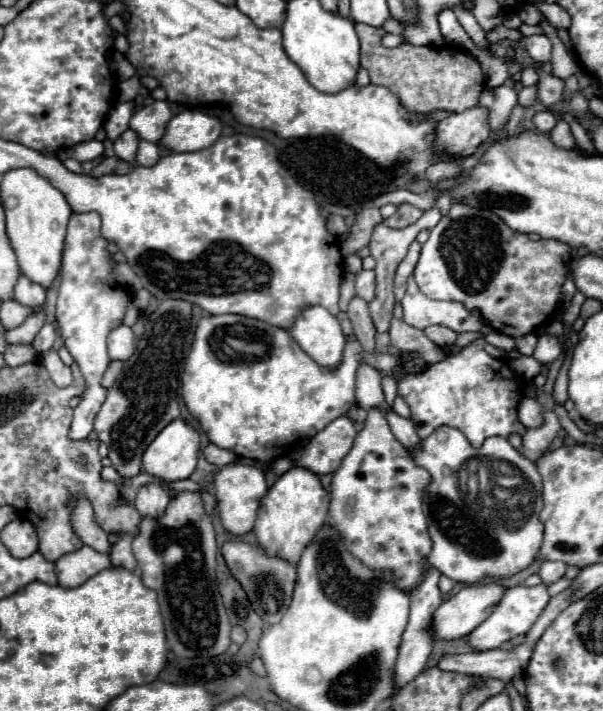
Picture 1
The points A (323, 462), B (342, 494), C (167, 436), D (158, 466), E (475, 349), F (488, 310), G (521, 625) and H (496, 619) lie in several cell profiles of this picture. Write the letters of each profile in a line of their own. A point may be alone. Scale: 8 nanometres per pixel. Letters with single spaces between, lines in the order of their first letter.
A
B
C D
E
F
G H

